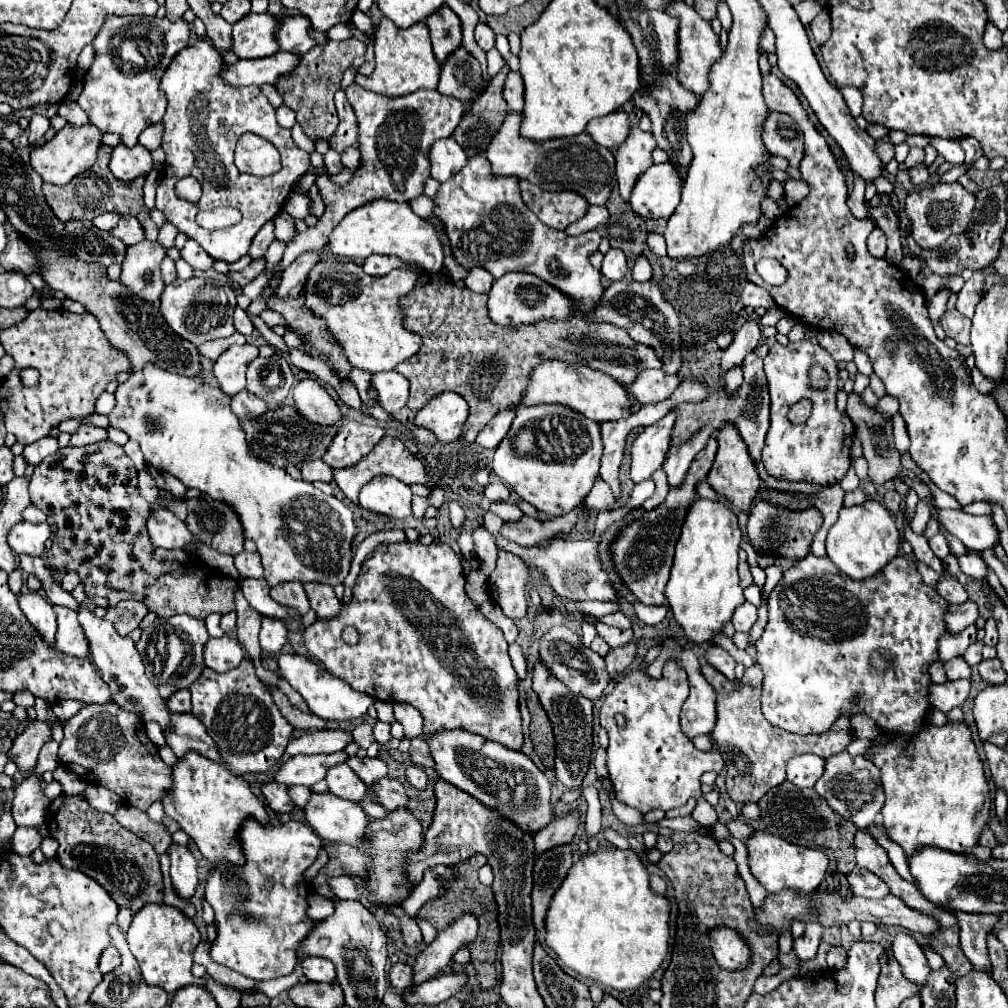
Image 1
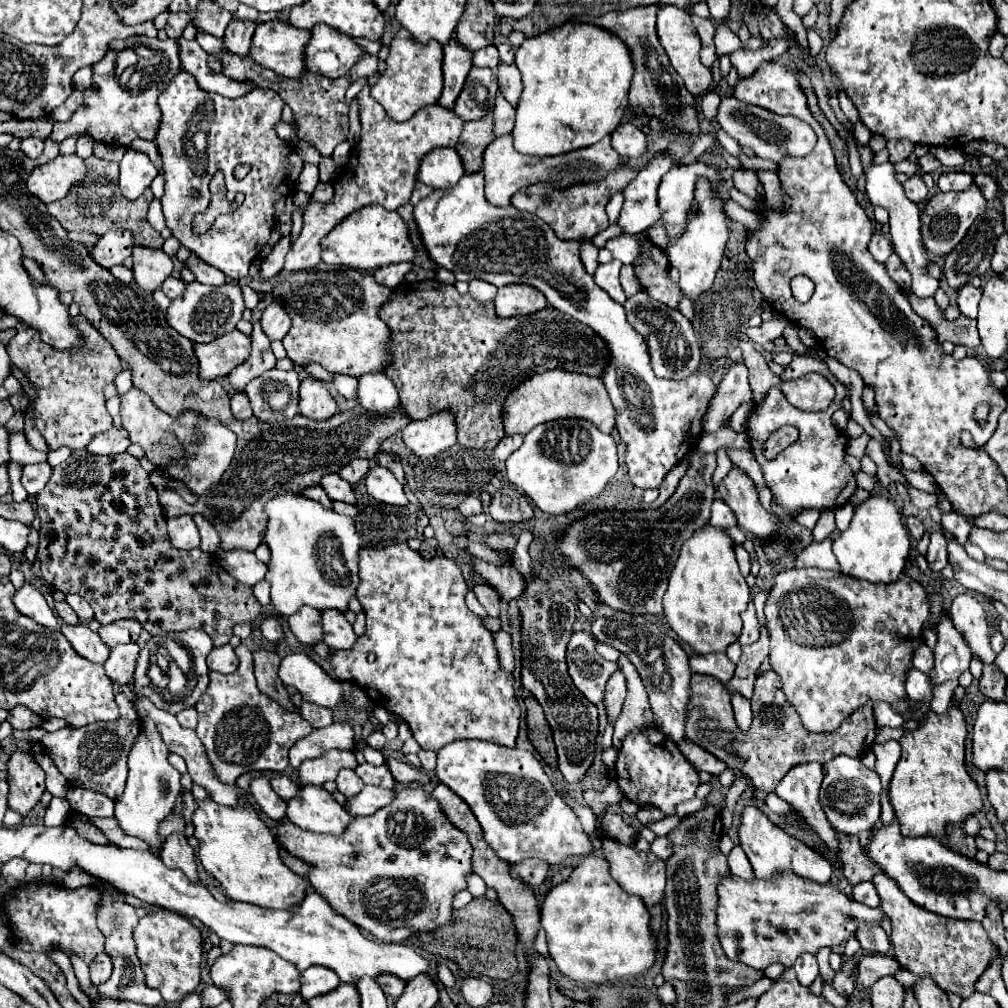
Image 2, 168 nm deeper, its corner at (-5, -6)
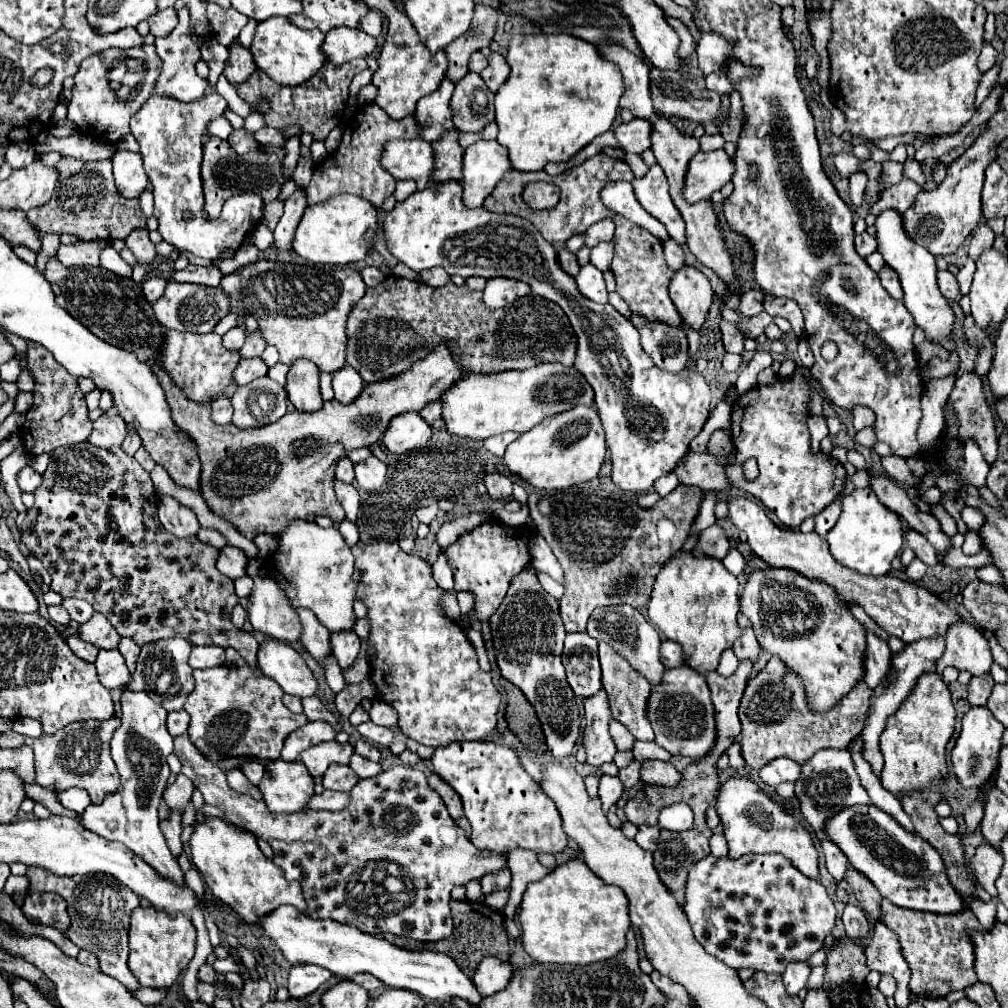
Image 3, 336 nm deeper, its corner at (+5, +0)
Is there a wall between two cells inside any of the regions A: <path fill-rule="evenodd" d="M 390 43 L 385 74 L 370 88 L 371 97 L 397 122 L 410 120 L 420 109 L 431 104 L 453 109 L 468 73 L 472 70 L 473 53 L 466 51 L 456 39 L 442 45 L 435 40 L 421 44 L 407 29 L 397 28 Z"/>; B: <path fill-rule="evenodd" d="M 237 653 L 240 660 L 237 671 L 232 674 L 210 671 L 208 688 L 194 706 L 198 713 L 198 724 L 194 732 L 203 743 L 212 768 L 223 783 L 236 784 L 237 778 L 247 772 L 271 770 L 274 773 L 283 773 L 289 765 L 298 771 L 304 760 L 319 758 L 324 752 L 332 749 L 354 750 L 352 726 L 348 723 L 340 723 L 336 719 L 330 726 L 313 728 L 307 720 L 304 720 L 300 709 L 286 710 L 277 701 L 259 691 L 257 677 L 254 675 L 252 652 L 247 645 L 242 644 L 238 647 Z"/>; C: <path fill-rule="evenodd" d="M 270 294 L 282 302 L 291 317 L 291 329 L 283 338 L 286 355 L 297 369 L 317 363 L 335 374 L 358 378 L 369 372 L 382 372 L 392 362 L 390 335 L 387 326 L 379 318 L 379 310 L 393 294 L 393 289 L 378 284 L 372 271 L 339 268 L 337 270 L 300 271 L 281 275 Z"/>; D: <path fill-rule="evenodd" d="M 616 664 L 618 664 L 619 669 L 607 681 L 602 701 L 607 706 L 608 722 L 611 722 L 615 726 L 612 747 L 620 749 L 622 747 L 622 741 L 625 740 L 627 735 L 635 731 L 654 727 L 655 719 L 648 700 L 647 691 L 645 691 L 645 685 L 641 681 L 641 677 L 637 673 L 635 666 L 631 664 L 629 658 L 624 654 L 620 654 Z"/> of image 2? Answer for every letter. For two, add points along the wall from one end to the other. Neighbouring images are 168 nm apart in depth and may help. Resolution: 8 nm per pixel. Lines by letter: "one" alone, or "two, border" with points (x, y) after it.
A: two, border (443, 45), (441, 66), (443, 87), (436, 100), (437, 102)
B: two, border (316, 729), (300, 738), (288, 750), (287, 756), (290, 764)
C: one
D: two, border (619, 668), (625, 679), (626, 692), (620, 714), (614, 725)

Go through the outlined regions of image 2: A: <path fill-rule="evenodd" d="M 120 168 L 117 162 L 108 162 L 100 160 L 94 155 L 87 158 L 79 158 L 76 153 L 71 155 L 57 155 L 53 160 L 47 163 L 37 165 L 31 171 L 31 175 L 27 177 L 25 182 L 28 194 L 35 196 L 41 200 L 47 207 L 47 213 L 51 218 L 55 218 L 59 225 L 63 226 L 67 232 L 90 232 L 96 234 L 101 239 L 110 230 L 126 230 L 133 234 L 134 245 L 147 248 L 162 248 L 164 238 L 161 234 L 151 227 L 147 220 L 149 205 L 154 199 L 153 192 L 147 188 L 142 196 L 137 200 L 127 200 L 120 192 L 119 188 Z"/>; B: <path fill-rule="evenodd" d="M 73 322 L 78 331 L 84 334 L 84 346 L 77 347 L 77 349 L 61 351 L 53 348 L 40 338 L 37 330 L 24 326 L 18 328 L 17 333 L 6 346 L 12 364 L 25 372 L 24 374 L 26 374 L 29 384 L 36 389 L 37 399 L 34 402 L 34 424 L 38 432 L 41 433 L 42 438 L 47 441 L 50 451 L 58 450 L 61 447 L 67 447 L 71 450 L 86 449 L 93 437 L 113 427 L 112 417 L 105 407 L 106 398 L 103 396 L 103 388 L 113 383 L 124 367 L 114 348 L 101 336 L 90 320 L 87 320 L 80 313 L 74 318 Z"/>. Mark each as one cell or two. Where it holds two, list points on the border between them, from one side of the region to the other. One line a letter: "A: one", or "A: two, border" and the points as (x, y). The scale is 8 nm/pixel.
A: two, border (84, 159), (84, 177), (60, 199), (46, 205)
B: one

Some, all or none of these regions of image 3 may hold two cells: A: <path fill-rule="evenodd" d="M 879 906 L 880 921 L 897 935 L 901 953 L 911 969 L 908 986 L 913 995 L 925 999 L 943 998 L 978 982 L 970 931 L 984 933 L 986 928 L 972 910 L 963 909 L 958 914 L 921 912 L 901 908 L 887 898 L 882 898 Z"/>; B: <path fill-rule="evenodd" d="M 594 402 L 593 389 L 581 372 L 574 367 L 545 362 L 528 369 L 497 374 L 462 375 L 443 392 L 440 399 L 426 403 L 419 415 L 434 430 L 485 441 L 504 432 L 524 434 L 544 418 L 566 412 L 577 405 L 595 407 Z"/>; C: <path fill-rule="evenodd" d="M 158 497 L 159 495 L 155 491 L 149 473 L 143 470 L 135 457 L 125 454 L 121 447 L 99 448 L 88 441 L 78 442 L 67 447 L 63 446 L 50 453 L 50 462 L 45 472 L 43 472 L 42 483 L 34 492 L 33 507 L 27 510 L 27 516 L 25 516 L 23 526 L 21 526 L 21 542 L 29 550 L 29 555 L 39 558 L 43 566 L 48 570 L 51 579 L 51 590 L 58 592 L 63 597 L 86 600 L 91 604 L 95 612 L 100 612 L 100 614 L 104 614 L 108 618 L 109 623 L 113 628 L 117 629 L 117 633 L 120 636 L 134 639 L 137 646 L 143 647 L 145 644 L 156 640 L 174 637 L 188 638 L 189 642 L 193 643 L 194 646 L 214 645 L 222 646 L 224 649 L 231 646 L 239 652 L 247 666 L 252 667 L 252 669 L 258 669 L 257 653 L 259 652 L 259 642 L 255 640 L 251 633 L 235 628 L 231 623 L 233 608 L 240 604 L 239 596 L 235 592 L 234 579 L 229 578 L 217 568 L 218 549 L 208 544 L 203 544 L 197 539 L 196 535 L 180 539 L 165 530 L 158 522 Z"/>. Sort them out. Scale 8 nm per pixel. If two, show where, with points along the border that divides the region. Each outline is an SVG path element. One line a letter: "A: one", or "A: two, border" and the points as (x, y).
A: one
B: two, border (440, 399), (442, 406), (441, 416), (448, 431)
C: one

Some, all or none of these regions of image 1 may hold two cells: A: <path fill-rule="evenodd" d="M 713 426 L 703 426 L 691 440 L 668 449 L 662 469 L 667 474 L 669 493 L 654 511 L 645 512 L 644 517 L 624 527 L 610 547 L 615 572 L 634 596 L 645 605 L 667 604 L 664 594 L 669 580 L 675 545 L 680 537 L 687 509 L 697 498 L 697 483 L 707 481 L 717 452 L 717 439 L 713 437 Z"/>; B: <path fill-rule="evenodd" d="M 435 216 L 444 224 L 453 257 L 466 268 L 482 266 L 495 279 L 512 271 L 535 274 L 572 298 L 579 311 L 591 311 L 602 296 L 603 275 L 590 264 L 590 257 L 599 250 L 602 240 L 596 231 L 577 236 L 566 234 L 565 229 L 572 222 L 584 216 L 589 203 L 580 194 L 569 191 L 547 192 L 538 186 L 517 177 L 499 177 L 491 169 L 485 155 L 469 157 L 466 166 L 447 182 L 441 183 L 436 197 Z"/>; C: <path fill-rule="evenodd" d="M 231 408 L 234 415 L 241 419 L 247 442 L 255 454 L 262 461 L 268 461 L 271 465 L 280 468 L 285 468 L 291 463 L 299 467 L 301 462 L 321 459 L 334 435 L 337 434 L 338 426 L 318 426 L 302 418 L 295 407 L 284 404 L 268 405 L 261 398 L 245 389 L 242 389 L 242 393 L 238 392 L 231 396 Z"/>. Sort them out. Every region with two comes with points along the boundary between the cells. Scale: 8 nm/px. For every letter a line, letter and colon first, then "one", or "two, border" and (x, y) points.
A: two, border (711, 435), (706, 441), (705, 446), (693, 458), (684, 479), (677, 487), (669, 489)
B: two, border (521, 180), (519, 182), (519, 189), (524, 204), (546, 225), (564, 230)
C: two, border (272, 407), (258, 418), (241, 419)

